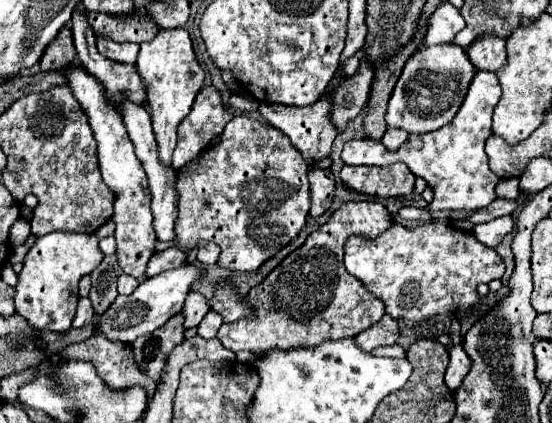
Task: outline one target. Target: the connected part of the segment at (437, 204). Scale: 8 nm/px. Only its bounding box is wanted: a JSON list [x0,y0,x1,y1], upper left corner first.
[341,71,501,211]

